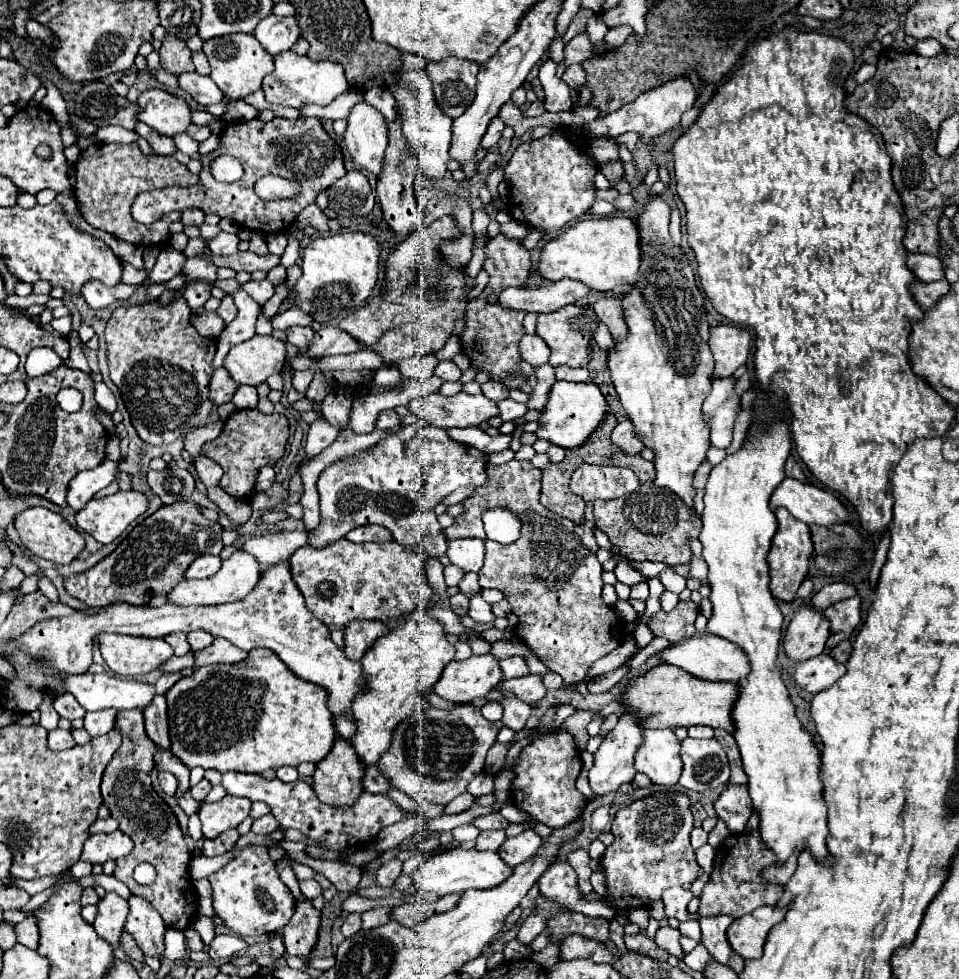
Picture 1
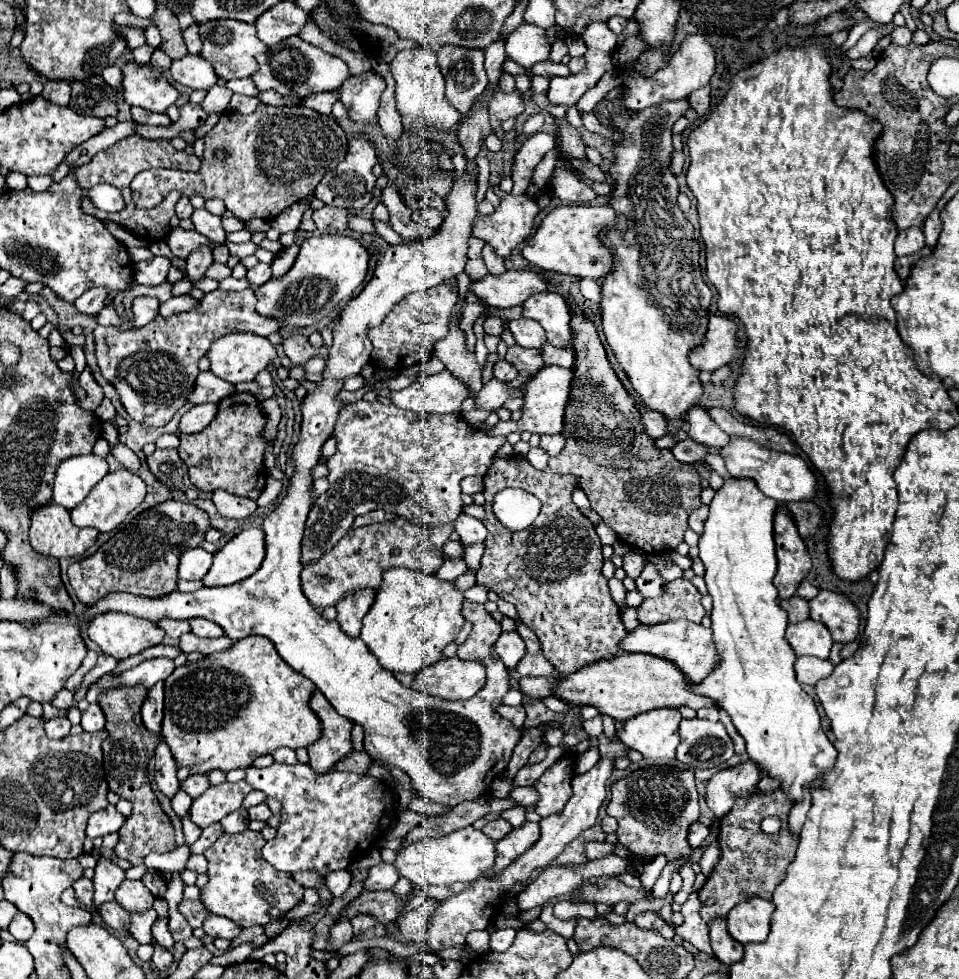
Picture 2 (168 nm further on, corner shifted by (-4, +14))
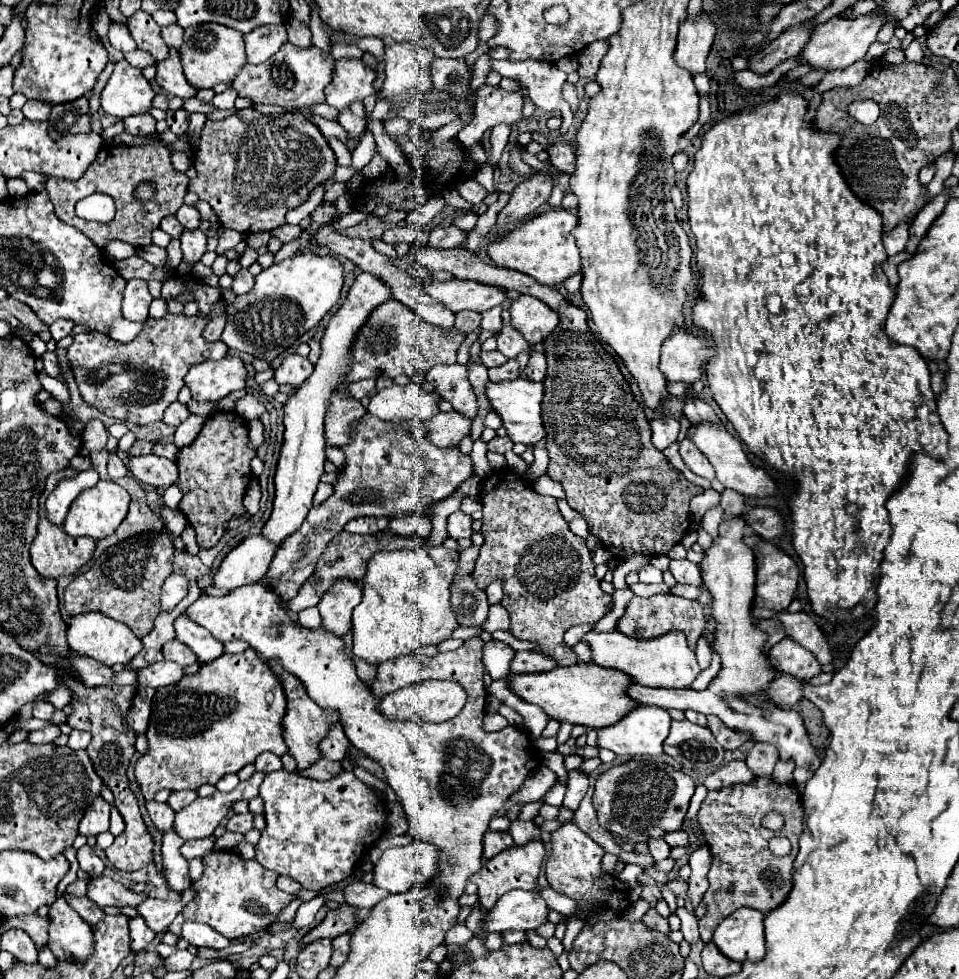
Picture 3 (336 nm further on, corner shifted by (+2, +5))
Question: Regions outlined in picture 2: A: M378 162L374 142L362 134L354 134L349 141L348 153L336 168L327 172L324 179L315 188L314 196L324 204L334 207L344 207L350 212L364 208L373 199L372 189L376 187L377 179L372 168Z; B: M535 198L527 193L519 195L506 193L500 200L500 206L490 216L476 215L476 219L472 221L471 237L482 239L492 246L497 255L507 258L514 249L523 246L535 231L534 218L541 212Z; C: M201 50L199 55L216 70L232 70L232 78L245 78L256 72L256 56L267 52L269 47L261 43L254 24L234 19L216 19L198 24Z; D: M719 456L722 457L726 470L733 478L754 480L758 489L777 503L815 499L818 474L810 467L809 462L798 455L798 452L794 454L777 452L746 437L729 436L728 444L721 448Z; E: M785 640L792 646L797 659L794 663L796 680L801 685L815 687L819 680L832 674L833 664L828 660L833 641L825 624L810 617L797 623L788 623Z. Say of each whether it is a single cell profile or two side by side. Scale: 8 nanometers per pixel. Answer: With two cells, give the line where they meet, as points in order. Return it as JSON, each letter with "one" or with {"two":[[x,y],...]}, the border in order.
{"A":"one","B":"one","C":"one","D":"one","E":{"two":[[797,657],[800,655],[814,655],[827,659]]}}

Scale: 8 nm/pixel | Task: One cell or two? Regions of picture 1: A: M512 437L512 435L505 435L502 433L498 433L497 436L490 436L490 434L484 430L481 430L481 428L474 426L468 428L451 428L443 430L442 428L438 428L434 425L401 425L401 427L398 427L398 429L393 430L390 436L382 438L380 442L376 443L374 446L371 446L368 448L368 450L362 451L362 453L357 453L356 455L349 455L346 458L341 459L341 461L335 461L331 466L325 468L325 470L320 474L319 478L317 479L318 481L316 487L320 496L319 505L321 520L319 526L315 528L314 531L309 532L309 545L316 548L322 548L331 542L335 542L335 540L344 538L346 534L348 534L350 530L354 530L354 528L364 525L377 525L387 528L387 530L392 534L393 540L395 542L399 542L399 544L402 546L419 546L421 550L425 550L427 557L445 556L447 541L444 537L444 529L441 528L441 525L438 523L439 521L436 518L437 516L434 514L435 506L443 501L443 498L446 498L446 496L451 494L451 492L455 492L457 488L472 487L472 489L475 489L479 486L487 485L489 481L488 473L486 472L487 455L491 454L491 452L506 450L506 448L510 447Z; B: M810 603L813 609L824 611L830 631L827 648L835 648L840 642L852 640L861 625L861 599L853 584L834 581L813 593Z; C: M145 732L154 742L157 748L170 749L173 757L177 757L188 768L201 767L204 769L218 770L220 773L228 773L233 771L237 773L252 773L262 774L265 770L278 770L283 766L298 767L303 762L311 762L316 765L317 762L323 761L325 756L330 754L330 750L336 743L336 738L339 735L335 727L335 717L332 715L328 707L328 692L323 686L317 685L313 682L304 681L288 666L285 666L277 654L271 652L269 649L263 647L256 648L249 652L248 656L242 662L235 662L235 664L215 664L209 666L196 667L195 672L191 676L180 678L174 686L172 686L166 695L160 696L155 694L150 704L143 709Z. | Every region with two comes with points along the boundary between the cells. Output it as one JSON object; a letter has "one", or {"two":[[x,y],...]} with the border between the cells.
{"A":{"two":[[446,430],[457,441],[471,445],[486,455]]},"B":{"two":[[857,595],[841,599],[823,610]]},"C":{"two":[[165,696],[170,741],[169,748]]}}

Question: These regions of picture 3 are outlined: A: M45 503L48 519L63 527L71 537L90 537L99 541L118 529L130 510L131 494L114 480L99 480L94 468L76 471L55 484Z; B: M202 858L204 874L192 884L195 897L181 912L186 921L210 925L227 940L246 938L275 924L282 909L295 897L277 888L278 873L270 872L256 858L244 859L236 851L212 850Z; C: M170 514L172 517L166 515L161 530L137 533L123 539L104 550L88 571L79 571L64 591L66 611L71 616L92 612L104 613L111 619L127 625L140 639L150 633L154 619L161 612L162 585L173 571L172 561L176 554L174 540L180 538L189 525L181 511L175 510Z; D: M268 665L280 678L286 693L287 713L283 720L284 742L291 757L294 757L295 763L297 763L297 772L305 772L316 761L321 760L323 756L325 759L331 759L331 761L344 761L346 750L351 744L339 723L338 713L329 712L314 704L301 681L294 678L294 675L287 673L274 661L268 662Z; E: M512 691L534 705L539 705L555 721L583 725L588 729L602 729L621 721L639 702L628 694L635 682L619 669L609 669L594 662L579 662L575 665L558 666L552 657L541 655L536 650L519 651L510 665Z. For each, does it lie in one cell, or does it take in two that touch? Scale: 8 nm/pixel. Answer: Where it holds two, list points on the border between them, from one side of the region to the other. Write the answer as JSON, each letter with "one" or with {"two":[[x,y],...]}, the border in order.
{"A":{"two":[[99,480],[91,488],[83,491],[72,502],[61,525]]},"B":"one","C":"one","D":{"two":[[338,723],[320,742],[320,750],[323,755]]},"E":{"two":[[557,666],[544,672],[511,672]]}}

